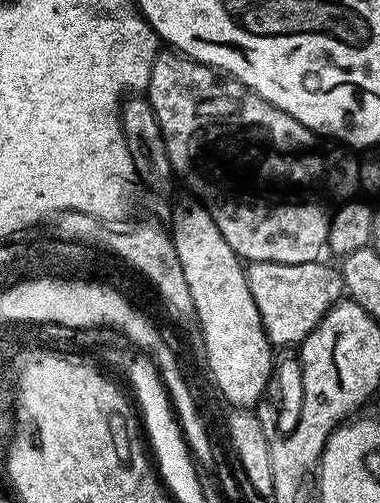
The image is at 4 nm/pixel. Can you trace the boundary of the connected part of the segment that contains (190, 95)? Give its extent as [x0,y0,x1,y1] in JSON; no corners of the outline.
[144,52,360,264]

